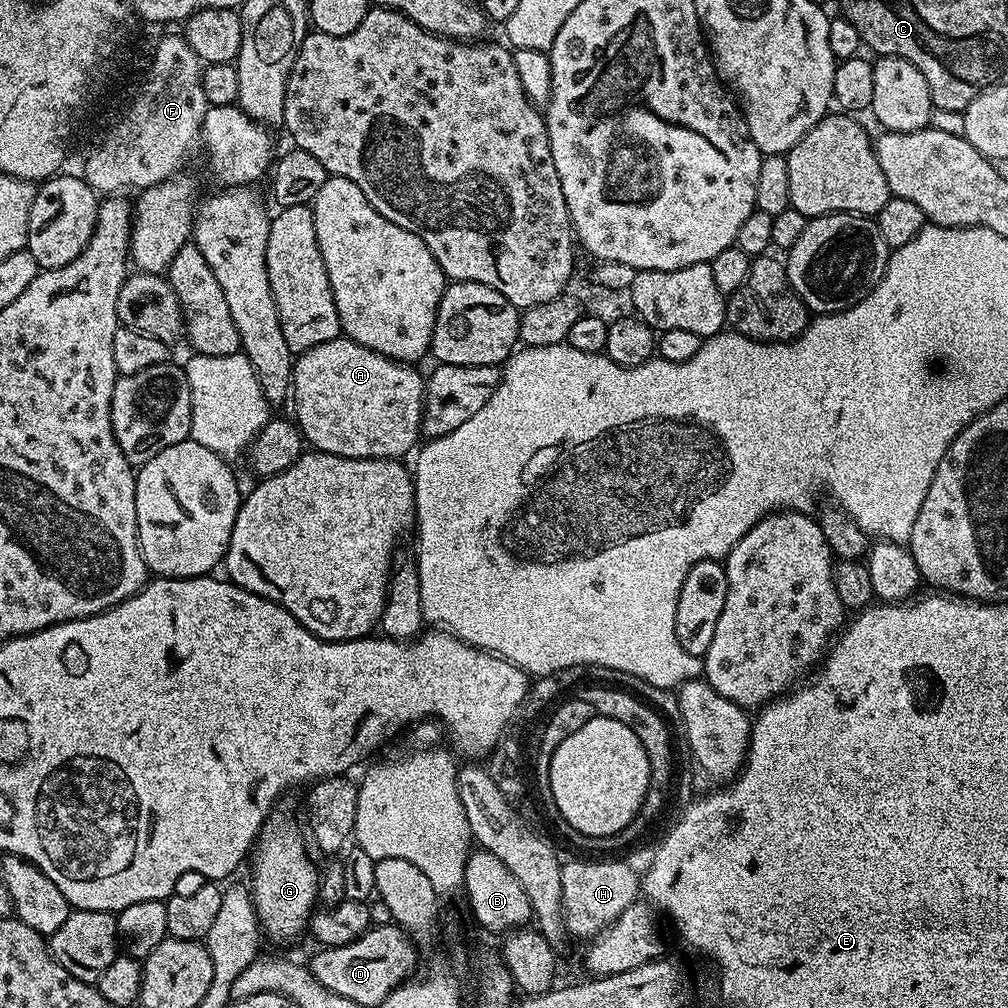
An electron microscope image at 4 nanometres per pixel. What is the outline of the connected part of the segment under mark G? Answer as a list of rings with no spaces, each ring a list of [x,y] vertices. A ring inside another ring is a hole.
[[[270,815],[260,827],[260,835],[256,837],[254,851],[250,856],[250,891],[261,929],[267,935],[269,932],[276,940],[292,940],[306,932],[309,927],[309,917],[313,915],[318,904],[317,885],[321,873],[317,866],[315,868],[312,865],[312,860],[308,857],[309,845],[302,832],[300,837],[295,822],[279,820],[277,816]]]

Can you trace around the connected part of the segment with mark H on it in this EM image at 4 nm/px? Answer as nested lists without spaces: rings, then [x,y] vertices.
[[[592,858],[588,860],[572,860],[561,867],[562,874],[562,902],[564,903],[564,925],[569,933],[576,936],[591,938],[599,935],[604,929],[610,927],[631,904],[637,903],[638,893],[642,888],[642,880],[628,864],[616,860],[620,858]]]

